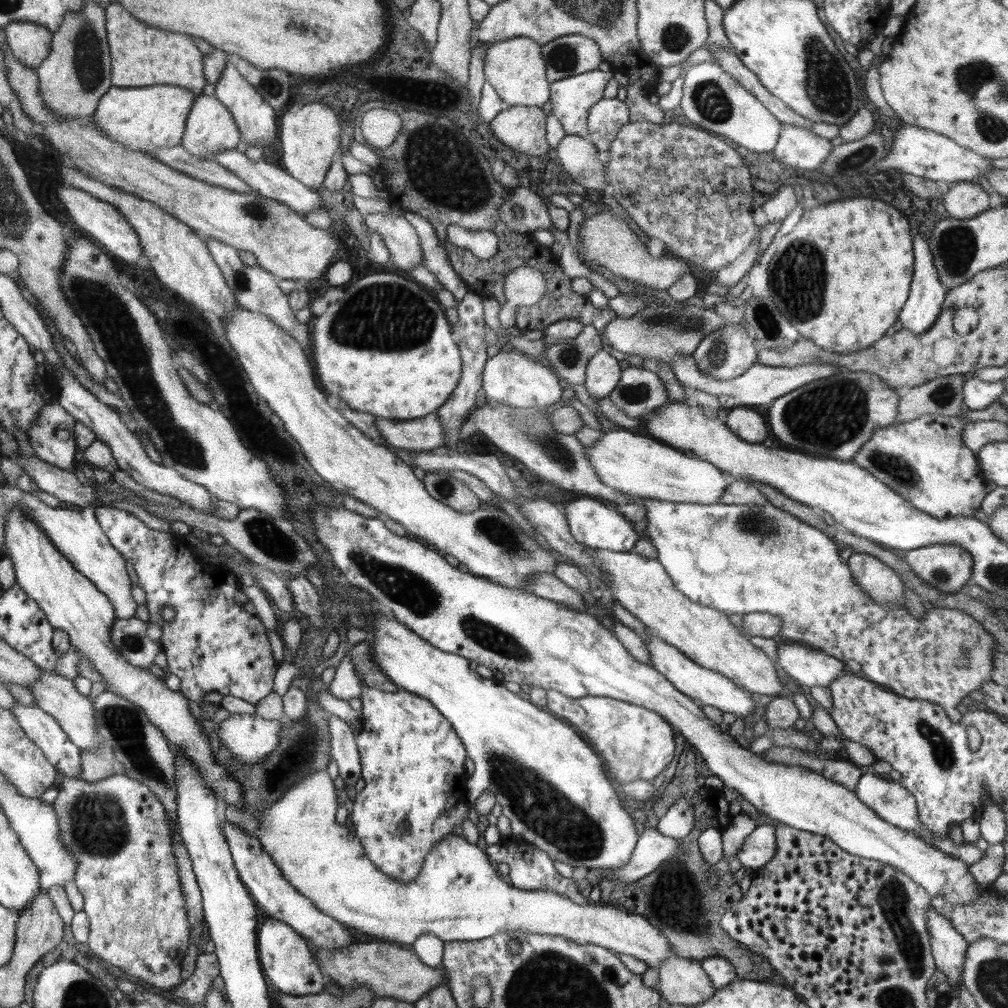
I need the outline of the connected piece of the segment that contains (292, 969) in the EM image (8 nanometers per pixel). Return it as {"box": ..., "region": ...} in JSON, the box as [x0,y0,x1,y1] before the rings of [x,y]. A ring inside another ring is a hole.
{"box":[257,920,326,996],"region":[[[267,920],[257,931],[260,964],[271,986],[292,996],[314,995],[325,990],[326,976],[314,957],[313,947],[289,924],[281,920]]]}

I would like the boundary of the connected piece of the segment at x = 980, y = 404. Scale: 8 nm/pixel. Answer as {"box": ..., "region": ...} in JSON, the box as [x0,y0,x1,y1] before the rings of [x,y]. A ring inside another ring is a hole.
{"box":[962,377,1006,410],"region":[[[978,377],[965,380],[962,385],[965,410],[984,410],[994,401],[999,401],[1006,393],[1004,386],[1002,381],[987,383]]]}

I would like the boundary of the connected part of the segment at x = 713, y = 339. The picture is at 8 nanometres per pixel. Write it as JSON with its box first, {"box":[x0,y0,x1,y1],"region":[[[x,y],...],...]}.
{"box":[692,323,758,380],"region":[[[730,323],[708,334],[692,354],[698,372],[716,380],[730,380],[744,374],[756,363],[756,359],[758,359],[758,350],[754,347],[754,339],[748,327]]]}

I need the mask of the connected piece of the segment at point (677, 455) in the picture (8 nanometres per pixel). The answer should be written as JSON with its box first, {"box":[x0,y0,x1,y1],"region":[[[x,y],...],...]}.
{"box":[585,430,729,504],"region":[[[612,430],[602,433],[602,437],[592,447],[585,446],[588,462],[596,471],[596,476],[613,491],[643,499],[658,499],[673,503],[716,504],[729,485],[722,472],[704,460],[694,458],[687,452],[661,443],[652,437],[638,434],[633,430]]]}

